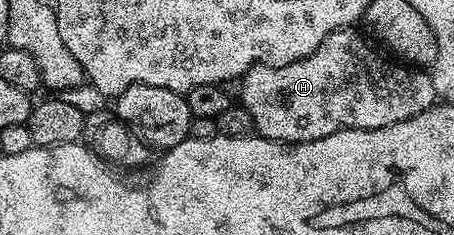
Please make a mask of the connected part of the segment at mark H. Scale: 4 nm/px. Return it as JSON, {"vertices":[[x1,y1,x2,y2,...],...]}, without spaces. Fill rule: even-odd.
{"vertices":[[356,29,335,31,318,45,318,49,314,49,314,53,310,53,310,57,281,67,273,67,270,63,257,63,251,67,242,76,239,102,250,113,256,126,255,134,280,143,305,143,346,129,382,129,386,125,398,125,398,121,429,111,438,96,427,70,391,62,387,63]]}

